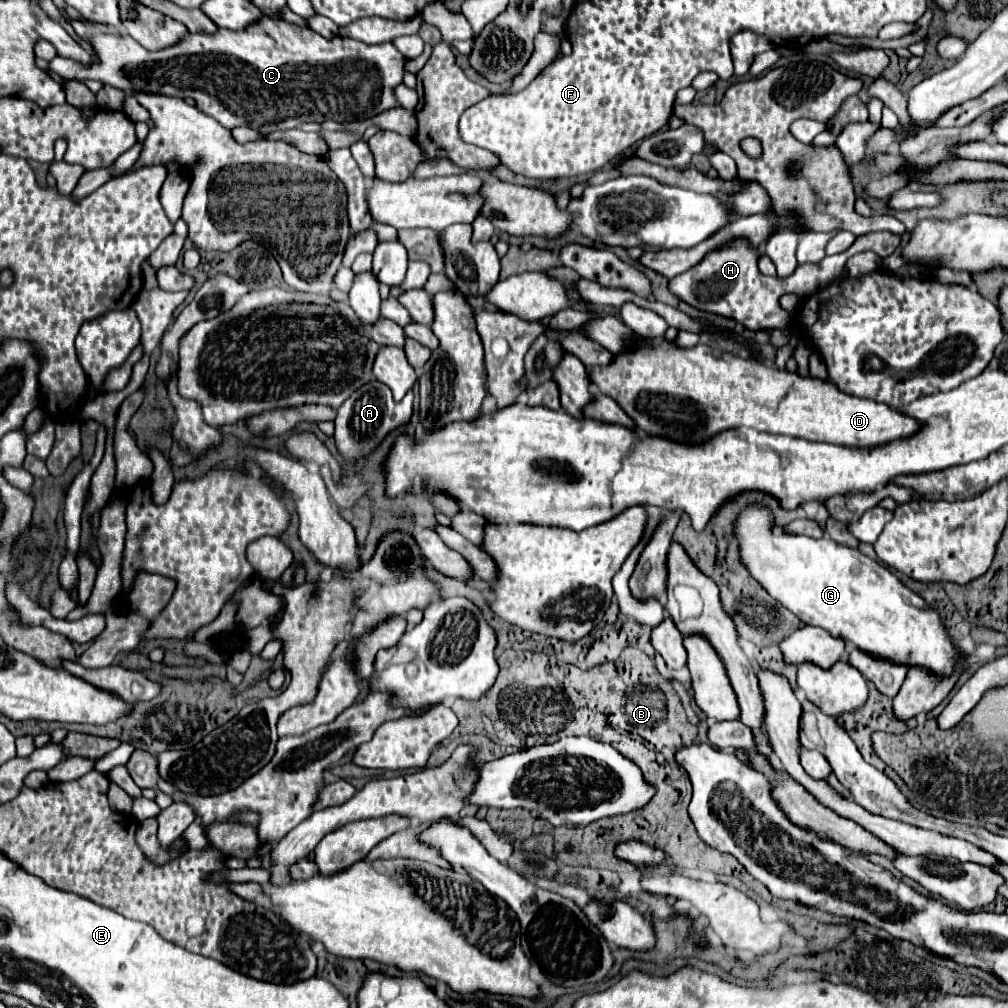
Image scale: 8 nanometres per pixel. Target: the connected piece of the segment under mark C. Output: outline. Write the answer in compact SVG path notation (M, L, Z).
M263 17L257 25L251 25L243 31L219 29L215 35L207 33L185 35L183 41L179 41L177 45L159 51L147 51L129 35L117 37L117 35L95 33L91 37L91 43L99 57L99 63L83 67L71 59L55 57L49 61L49 69L67 79L77 79L77 81L97 79L101 83L119 87L125 93L159 91L163 95L173 95L183 99L191 97L195 99L195 107L201 113L213 117L223 127L227 129L251 127L259 133L295 129L307 121L317 121L317 123L325 119L333 119L339 123L359 121L365 117L373 117L385 109L391 109L397 105L393 89L403 81L403 65L405 65L405 57L391 43L367 45L363 41L345 37L325 39L319 33L311 31L309 27L299 27L285 21L273 21L269 17Z

